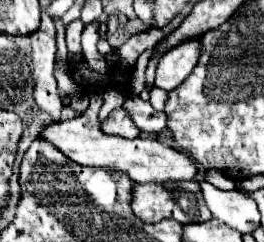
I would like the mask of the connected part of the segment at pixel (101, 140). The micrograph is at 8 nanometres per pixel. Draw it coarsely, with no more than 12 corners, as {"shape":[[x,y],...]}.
{"shape":[[103,91],[49,139],[79,165],[121,169],[135,183],[193,181],[189,155],[157,139],[103,133]]}

